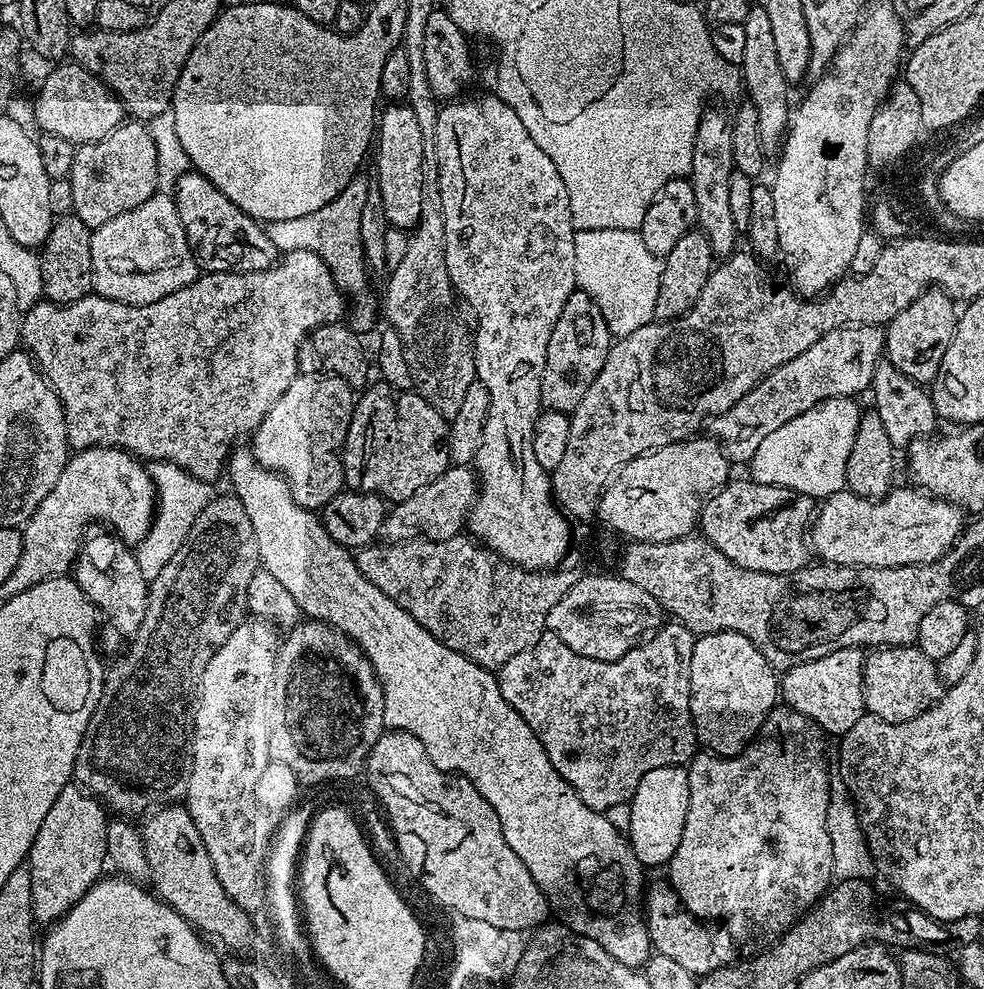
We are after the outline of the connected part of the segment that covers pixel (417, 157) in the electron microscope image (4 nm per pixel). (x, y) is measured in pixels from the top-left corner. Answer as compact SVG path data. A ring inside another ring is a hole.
M392 102L389 108L379 113L374 133L374 156L376 172L374 178L382 190L382 206L393 229L412 230L419 222L422 202L422 133L418 127L417 115L407 103Z

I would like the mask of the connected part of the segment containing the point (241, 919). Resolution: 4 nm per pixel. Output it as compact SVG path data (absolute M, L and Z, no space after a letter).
M180 802L165 804L157 807L144 822L142 835L150 880L156 883L155 895L182 918L186 918L193 928L209 937L217 936L232 954L247 953L244 951L254 947L260 940L252 925L253 917L243 912L232 901L230 894L222 890L222 882L218 882L214 862L210 862L210 854L206 850L206 842L202 842L202 834L198 834L198 826L194 826L187 807Z

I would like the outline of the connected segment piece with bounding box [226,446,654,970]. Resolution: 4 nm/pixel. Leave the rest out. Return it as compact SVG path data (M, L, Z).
M237 446L232 449L232 454L226 465L227 476L229 482L232 483L231 491L240 499L242 506L246 506L246 514L250 514L250 522L254 526L254 542L258 542L258 554L262 567L270 570L270 574L274 574L274 578L278 578L278 582L282 582L282 586L293 596L294 602L298 602L301 613L305 617L323 620L324 623L332 625L339 632L343 632L363 650L366 658L374 666L376 677L380 679L382 694L384 695L385 725L398 732L409 732L411 736L418 738L418 742L422 742L422 746L426 750L430 762L434 762L434 766L438 766L444 772L454 772L466 777L482 794L482 798L486 798L486 802L490 802L490 806L494 806L494 810L498 814L498 822L502 822L502 834L506 834L506 842L510 842L510 850L514 850L514 854L518 854L518 858L522 858L526 870L530 870L530 878L534 878L536 885L548 897L549 905L555 911L557 908L565 916L561 917L566 921L568 927L573 928L574 931L586 938L594 938L594 942L598 942L598 946L602 946L602 950L606 950L606 954L610 954L618 962L625 964L627 968L643 969L644 963L654 952L652 939L648 933L648 922L642 911L642 893L646 888L646 883L644 884L645 869L638 862L632 845L628 843L627 835L612 826L605 813L596 812L590 806L586 806L582 802L582 798L578 798L574 786L570 786L570 782L566 782L562 778L562 774L558 774L558 770L554 770L554 766L550 762L550 758L546 758L546 750L542 750L542 742L538 742L534 730L530 730L530 726L526 726L526 722L520 717L518 710L514 710L514 706L510 706L510 702L506 702L506 698L502 698L499 679L489 669L478 666L470 658L466 658L462 654L450 650L442 642L438 642L438 638L434 638L434 634L430 634L421 624L414 622L414 618L410 618L406 614L406 610L402 610L402 606L398 606L390 598L386 598L386 594L382 594L382 590L378 590L378 586L374 586L374 582L370 582L362 574L362 570L358 570L355 555L349 549L343 548L338 542L334 542L334 538L330 538L330 534L326 534L323 519L313 509L303 508L298 506L298 502L294 502L294 498L290 494L290 486L283 476L273 469L260 466L254 458L251 447Z

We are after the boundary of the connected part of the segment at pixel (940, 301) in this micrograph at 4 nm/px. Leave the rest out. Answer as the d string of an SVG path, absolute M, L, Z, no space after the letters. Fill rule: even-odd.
M939 286L927 288L886 325L884 350L887 361L912 380L931 382L938 374L938 366L942 366L942 354L946 354L946 346L950 346L950 338L954 338L957 319L957 301Z

